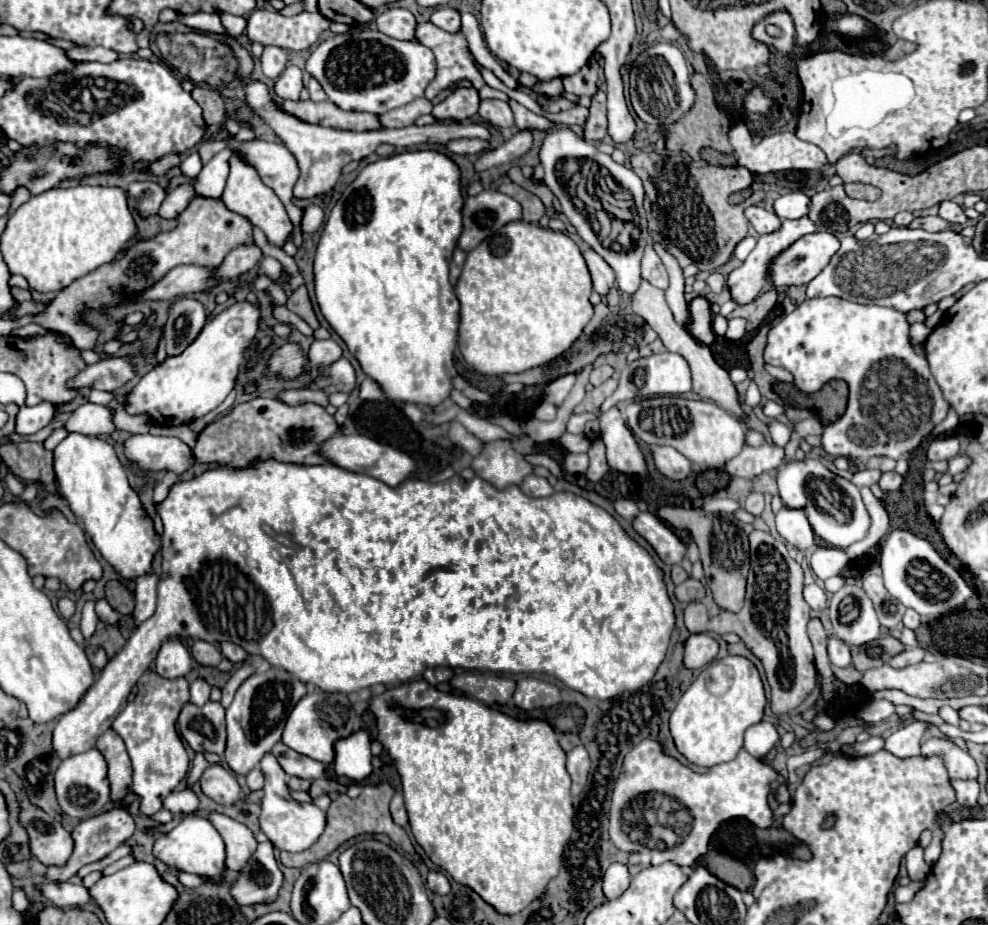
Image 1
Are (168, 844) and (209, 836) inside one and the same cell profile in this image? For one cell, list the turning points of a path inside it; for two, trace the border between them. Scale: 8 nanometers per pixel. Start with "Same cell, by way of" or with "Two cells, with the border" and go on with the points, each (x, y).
Same cell, by way of (190, 850)

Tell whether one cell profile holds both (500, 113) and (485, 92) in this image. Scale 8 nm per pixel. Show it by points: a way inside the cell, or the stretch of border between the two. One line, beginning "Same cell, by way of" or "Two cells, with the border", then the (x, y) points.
Two cells, with the border (480, 102), (489, 99), (498, 99), (499, 101), (506, 101), (506, 103), (508, 103)

